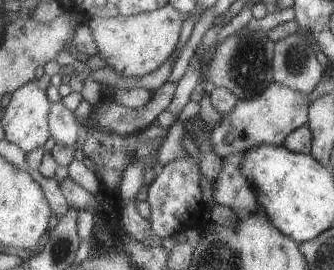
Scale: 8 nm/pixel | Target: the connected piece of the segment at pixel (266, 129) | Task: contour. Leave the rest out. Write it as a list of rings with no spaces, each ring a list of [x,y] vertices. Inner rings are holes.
[[[273,82],[253,99],[240,99],[230,114],[212,131],[213,149],[219,157],[229,158],[236,153],[247,153],[261,144],[283,146],[297,128],[308,123],[311,99],[309,95],[289,86]]]

